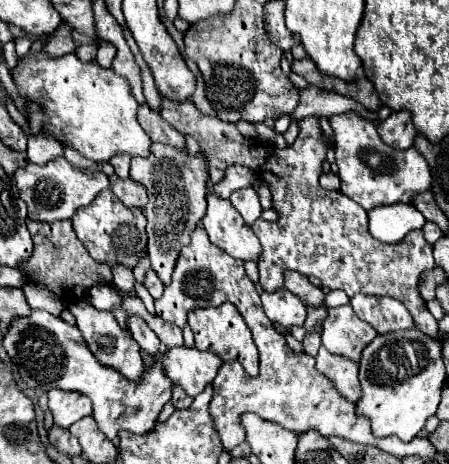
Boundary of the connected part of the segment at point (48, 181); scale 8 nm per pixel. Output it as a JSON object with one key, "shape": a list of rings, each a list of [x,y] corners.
{"shape":[[[56,158],[44,166],[28,164],[16,172],[14,182],[18,186],[20,198],[28,204],[28,218],[40,222],[70,220],[74,212],[82,206],[88,206],[102,190],[110,188],[108,176],[104,172],[88,172],[74,168],[66,158]]]}

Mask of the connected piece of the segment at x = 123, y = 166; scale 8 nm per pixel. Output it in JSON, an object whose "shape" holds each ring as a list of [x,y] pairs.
{"shape":[[[112,156],[110,164],[114,166],[114,170],[120,178],[124,178],[124,174],[126,174],[126,178],[130,178],[130,160],[132,160],[130,156]]]}

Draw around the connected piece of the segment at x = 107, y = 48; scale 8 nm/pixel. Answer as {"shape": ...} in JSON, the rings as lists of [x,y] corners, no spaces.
{"shape":[[[99,40],[98,50],[95,60],[103,68],[110,68],[112,61],[116,56],[116,52],[117,49],[113,44],[104,40]]]}

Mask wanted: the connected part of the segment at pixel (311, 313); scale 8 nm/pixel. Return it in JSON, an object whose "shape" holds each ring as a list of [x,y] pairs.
{"shape":[[[308,306],[308,318],[306,318],[306,324],[304,324],[306,332],[312,332],[314,328],[318,328],[318,324],[322,326],[324,320],[326,320],[326,308]]]}

